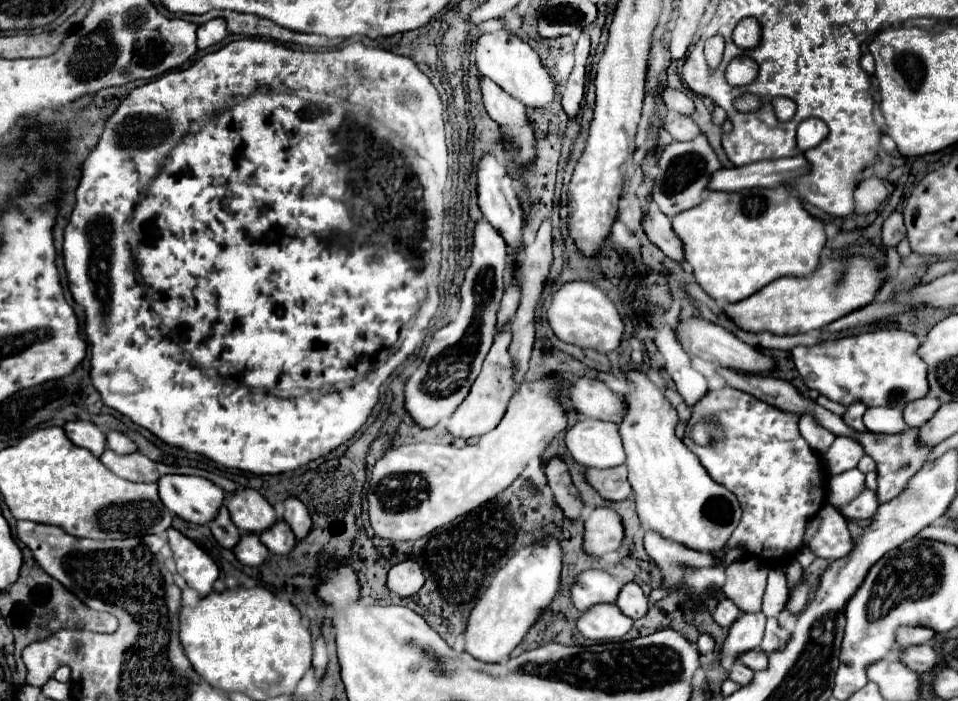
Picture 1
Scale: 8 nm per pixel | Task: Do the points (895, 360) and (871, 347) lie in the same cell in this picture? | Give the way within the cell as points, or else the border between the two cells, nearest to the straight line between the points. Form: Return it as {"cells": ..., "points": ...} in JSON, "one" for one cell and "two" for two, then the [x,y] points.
{"cells":"one","points":[[883,347]]}

